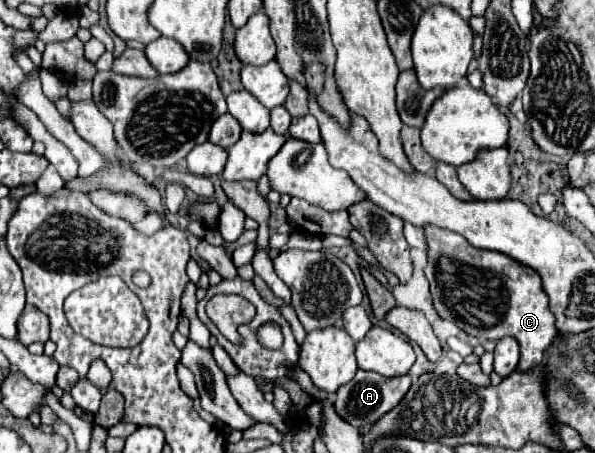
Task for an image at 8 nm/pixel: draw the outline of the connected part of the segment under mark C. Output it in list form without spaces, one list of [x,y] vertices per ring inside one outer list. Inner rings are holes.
[[[426,225],[426,237],[426,277],[438,315],[478,339],[514,337],[520,343],[520,371],[544,363],[544,353],[556,335],[556,325],[540,275],[504,253],[474,249],[462,235],[452,235],[438,227]]]

